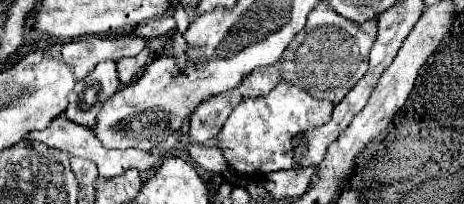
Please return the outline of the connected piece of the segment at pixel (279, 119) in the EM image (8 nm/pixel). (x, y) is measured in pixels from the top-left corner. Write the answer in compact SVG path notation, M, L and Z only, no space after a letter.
M279 82L267 96L247 98L233 108L219 134L223 156L233 170L253 178L273 170L289 170L293 166L291 138L327 124L331 112L331 102L319 102L305 90L289 82Z

